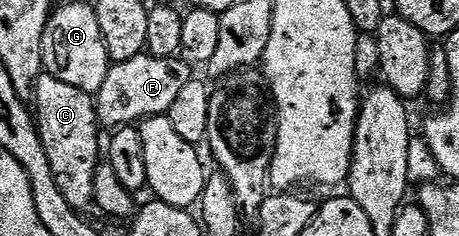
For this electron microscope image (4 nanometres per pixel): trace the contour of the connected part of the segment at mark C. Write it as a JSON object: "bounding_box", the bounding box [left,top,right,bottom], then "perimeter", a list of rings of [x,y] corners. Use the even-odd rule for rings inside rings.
{"bounding_box":[33,75,101,211],"perimeter":[[[44,75],[35,84],[33,116],[39,126],[39,138],[45,147],[45,155],[49,155],[49,167],[53,167],[57,187],[61,187],[61,195],[65,195],[69,207],[76,211],[91,209],[94,173],[101,164],[101,122],[99,113],[95,110],[94,96],[77,87],[69,87],[69,83],[61,83],[61,79]]]}

